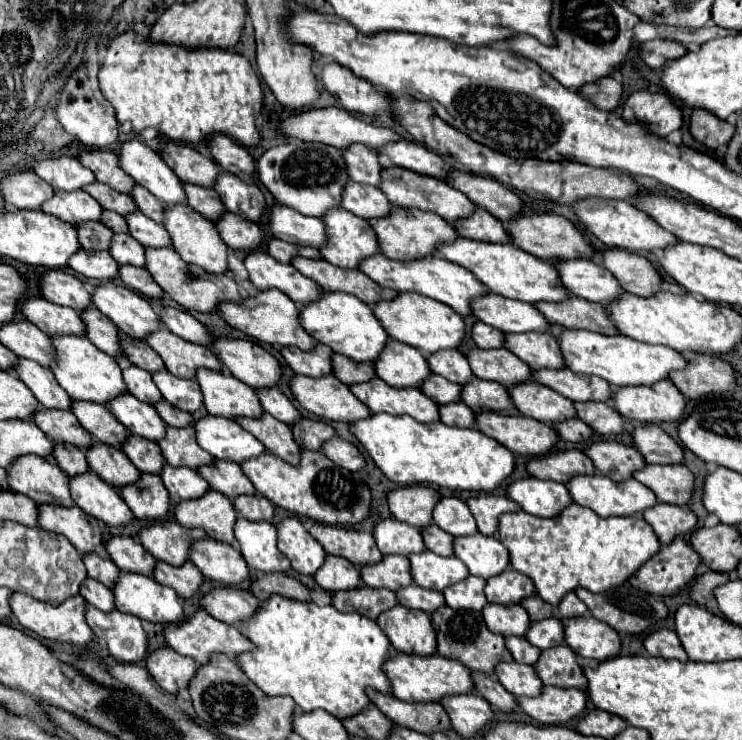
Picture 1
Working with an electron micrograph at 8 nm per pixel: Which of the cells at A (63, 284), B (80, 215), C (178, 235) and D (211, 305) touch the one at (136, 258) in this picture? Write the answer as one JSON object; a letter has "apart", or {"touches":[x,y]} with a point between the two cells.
{"A":"apart","B":"apart","C":"apart","D":{"touches":[145,258]}}

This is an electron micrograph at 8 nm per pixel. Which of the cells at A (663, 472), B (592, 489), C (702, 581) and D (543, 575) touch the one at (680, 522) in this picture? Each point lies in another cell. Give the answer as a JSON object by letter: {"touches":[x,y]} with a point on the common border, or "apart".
{"A":{"touches":[673,504]},"B":{"touches":[650,507]},"C":"apart","D":{"touches":[653,529]}}

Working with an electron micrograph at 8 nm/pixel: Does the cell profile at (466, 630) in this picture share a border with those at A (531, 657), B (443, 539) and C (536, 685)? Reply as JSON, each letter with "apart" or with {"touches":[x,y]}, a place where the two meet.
{"A":{"touches":[508,649]},"B":"apart","C":{"touches":[500,663]}}

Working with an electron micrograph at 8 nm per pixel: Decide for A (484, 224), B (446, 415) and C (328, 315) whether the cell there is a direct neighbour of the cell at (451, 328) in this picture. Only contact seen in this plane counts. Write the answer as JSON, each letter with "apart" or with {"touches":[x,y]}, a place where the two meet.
{"A":"apart","B":"apart","C":{"touches":[381,323]}}

